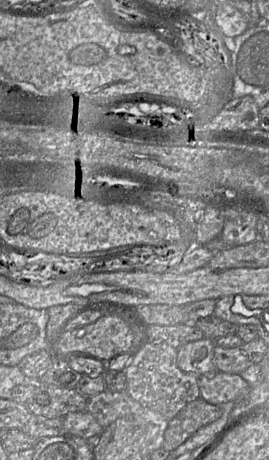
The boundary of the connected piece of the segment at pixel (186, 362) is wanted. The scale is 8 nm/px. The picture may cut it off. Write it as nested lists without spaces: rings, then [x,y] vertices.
[[[204,337],[180,346],[177,349],[178,367],[196,376],[215,373],[217,371],[213,362],[215,345],[215,340]]]

